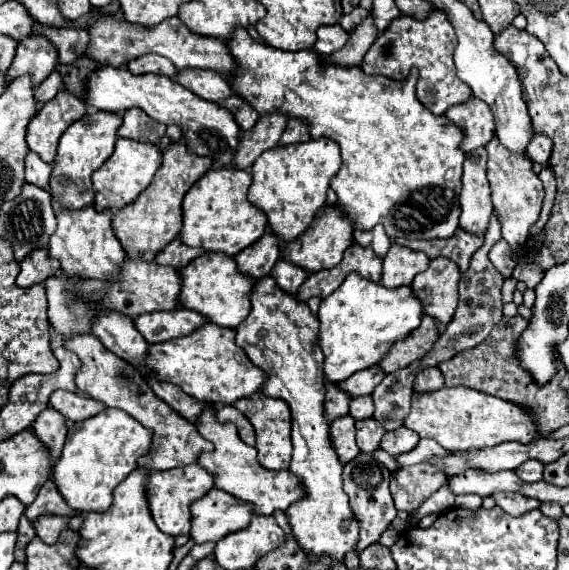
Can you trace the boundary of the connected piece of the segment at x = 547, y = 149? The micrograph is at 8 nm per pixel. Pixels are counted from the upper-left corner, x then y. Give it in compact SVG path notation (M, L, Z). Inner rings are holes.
M535 134L533 140L531 140L531 146L527 146L527 156L533 162L539 162L543 166L549 164L551 152L553 152L553 140L545 134Z

